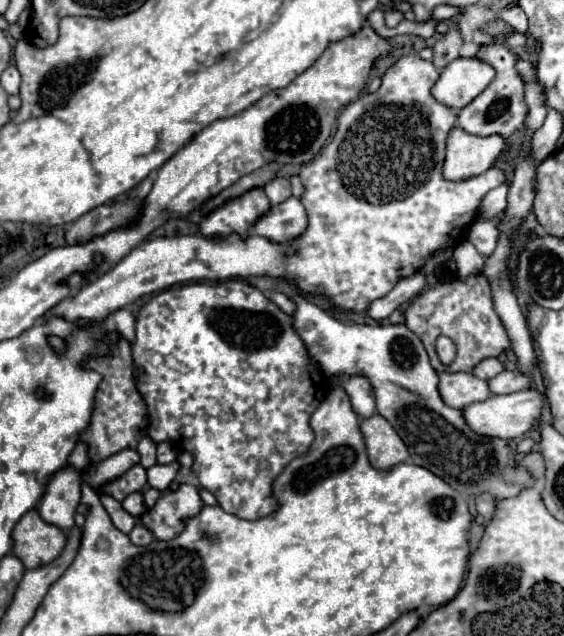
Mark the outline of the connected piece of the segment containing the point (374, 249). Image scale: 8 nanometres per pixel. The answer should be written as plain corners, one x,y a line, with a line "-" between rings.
408,54
408,56
402,56
402,58
398,58
388,70
386,70
386,74
382,76
382,86
376,90
376,92
372,92
372,94
364,94
362,98
358,98
358,100
354,100
352,104
348,104
344,110
342,110
342,114
340,114
340,118
338,118
338,126
336,126
336,134
334,134
334,138
332,138
332,142
330,144
326,144
324,148
322,148
322,154
316,158
316,160
312,160
310,164
306,164
306,166
302,166
302,172
300,172
300,180
302,180
302,184
304,184
304,196
302,196
302,204
304,204
304,208
306,208
306,212
310,212
310,216
308,216
308,228
306,228
306,232
298,238
298,240
294,240
294,242
290,242
290,244
272,244
270,240
264,240
262,236
248,236
246,240
242,240
238,234
230,234
230,236
226,236
226,238
204,238
204,236
174,236
174,238
154,238
154,240
150,240
150,242
144,242
144,244
140,244
140,246
136,246
128,256
124,256
118,264
114,264
108,272
104,272
102,276
96,276
94,280
90,280
84,288
80,288
74,296
70,296
70,298
66,298
66,300
62,300
60,304
56,304
46,316
44,316
44,320
46,318
50,318
50,316
62,316
62,318
66,318
66,320
70,320
70,322
76,322
78,318
86,318
86,320
94,320
94,322
100,322
100,320
106,320
112,312
116,312
118,308
124,308
126,304
130,304
130,302
134,302
136,298
140,298
140,296
144,296
144,294
152,294
152,292
160,292
160,290
166,290
166,288
170,288
172,284
178,284
178,282
188,282
188,280
226,280
226,278
248,278
248,276
264,276
264,274
268,274
268,276
278,276
278,278
290,278
290,280
294,280
296,284
298,284
298,288
300,290
306,290
306,292
322,292
322,294
326,294
334,304
336,304
336,308
340,308
340,310
346,310
346,312
364,312
366,308
368,308
368,304
370,302
374,302
374,300
378,300
378,298
384,298
396,284
398,284
398,278
408,278
408,276
412,276
412,274
416,274
418,272
418,266
424,262
424,258
426,256
430,256
432,252
436,252
436,250
440,250
440,248
446,248
448,244
458,244
458,242
462,242
464,240
464,236
466,236
466,228
472,224
472,220
476,218
476,210
478,210
478,206
480,206
480,200
492,190
492,188
496,188
496,186
500,186
500,184
504,184
504,174
502,174
502,170
498,170
498,168
490,168
488,172
484,172
484,174
480,174
480,176
474,176
474,178
468,178
468,180
462,180
462,182
448,182
448,180
444,180
442,176
440,176
440,168
442,168
442,162
444,162
444,144
446,144
446,136
448,136
448,132
452,130
452,126
456,124
456,112
452,112
452,108
448,108
448,106
444,106
444,104
440,104
440,102
436,102
434,100
434,96
430,94
430,88
432,88
432,84
438,80
438,70
434,68
434,64
432,62
428,62
428,60
422,60
420,56
416,56
416,54

